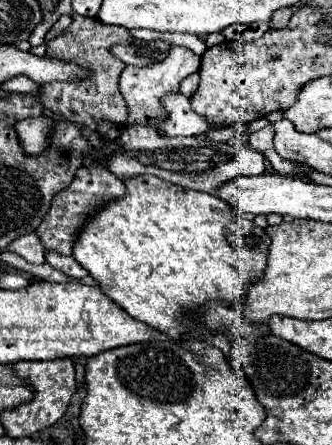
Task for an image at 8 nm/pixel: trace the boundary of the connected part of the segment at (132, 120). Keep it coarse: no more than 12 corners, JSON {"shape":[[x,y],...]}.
{"shape":[[174,45],[150,67],[128,65],[120,91],[126,125],[156,127],[162,97],[200,69],[200,57]]}

